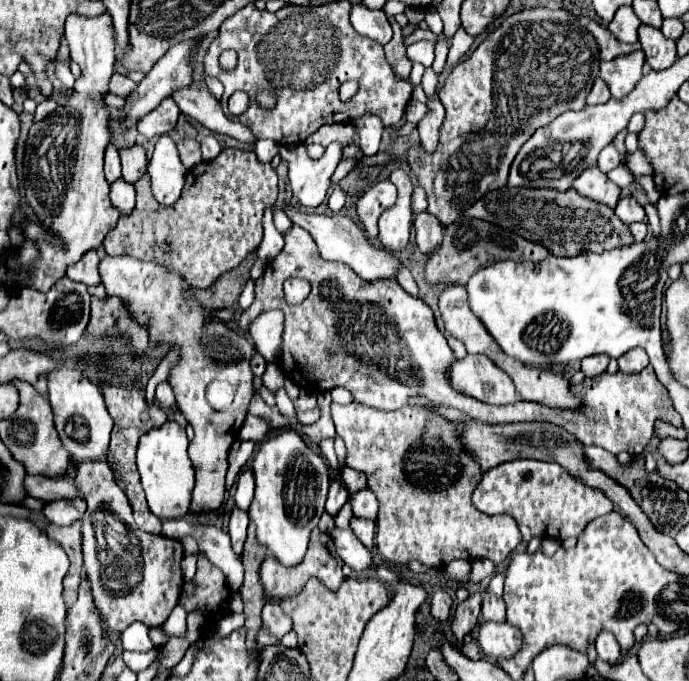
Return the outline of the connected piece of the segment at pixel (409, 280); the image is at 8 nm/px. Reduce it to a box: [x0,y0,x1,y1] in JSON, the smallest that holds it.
[397,266,421,298]

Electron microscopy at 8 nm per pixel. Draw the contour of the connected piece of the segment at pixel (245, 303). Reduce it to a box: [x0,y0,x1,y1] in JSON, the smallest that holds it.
[239,280,255,310]

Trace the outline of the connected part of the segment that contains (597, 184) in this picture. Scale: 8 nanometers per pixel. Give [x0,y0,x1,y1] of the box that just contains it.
[573,166,619,208]

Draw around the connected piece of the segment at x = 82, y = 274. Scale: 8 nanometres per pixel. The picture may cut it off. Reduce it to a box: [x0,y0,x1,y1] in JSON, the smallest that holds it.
[67,252,101,286]

